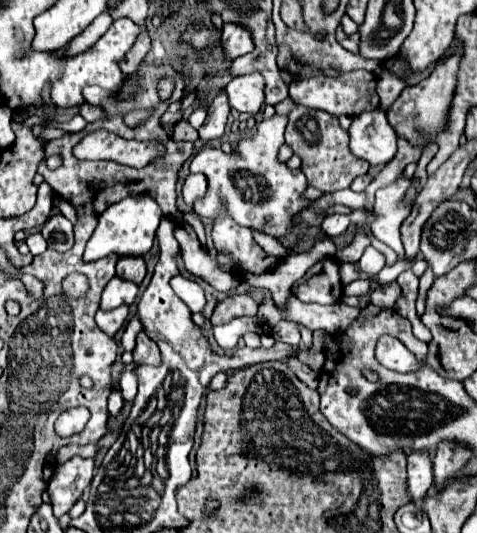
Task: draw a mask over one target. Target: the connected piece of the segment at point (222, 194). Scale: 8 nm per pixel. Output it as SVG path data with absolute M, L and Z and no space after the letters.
M272 116L262 120L256 134L238 144L238 150L230 156L220 148L200 150L192 162L190 172L202 172L208 178L208 192L204 198L194 202L193 211L201 217L215 218L226 212L242 226L252 226L274 238L284 236L292 226L294 214L308 206L300 200L300 194L306 188L306 176L300 170L288 170L286 164L280 164L276 154L284 144L286 116Z

